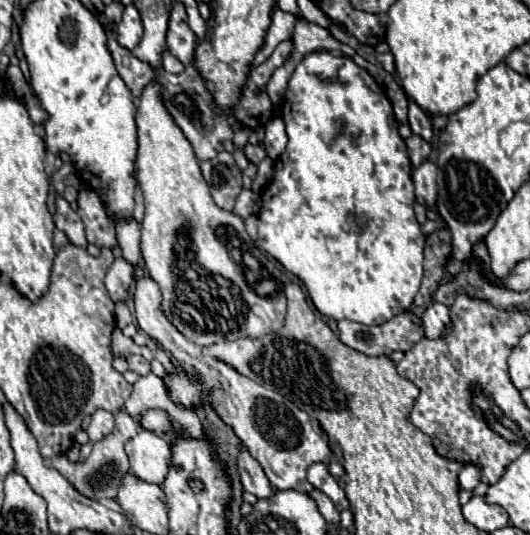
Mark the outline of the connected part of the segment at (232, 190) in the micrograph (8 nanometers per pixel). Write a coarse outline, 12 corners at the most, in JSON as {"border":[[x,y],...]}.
{"border":[[232,153],[200,161],[214,203],[232,211],[242,171]]}

